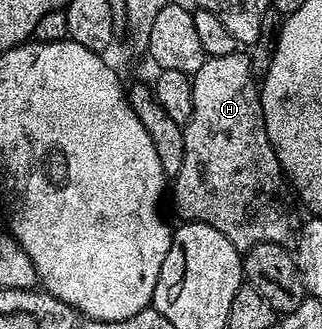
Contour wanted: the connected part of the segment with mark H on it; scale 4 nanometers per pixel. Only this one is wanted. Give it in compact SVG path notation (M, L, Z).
M238 49L227 53L227 57L206 58L205 64L192 76L192 81L193 112L183 127L183 169L179 169L171 183L173 203L182 215L180 218L219 229L219 233L223 233L223 237L227 237L227 241L231 241L231 245L235 245L235 249L242 253L260 243L296 248L297 232L301 230L303 215L297 212L298 204L291 194L290 184L281 169L281 162L277 160L275 149L267 137L261 88L258 80L253 77L248 54Z

